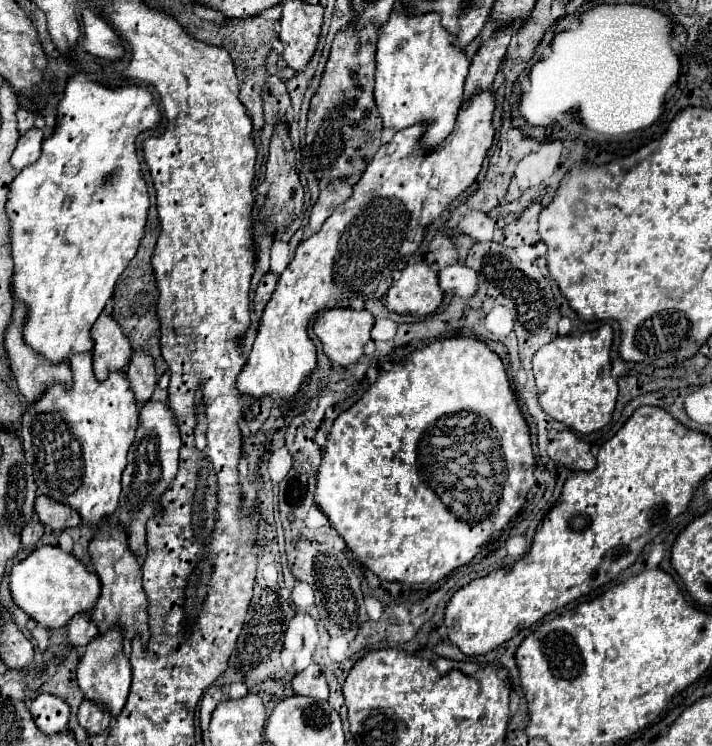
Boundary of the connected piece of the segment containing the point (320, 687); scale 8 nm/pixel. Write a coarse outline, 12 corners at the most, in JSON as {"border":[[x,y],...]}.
{"border":[[316,663],[292,679],[296,695],[328,699],[326,679]]}

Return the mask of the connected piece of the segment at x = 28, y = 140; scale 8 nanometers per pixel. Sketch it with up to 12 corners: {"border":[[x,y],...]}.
{"border":[[26,131],[10,159],[20,173],[40,157],[42,131]]}

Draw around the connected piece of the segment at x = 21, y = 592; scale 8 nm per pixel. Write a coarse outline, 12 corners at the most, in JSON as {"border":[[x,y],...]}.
{"border":[[42,545],[12,567],[10,593],[60,629],[94,611],[100,579]]}

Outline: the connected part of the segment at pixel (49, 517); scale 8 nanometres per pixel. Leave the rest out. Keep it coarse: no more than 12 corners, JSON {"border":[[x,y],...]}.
{"border":[[44,495],[36,497],[40,523],[54,533],[80,525],[78,513]]}

